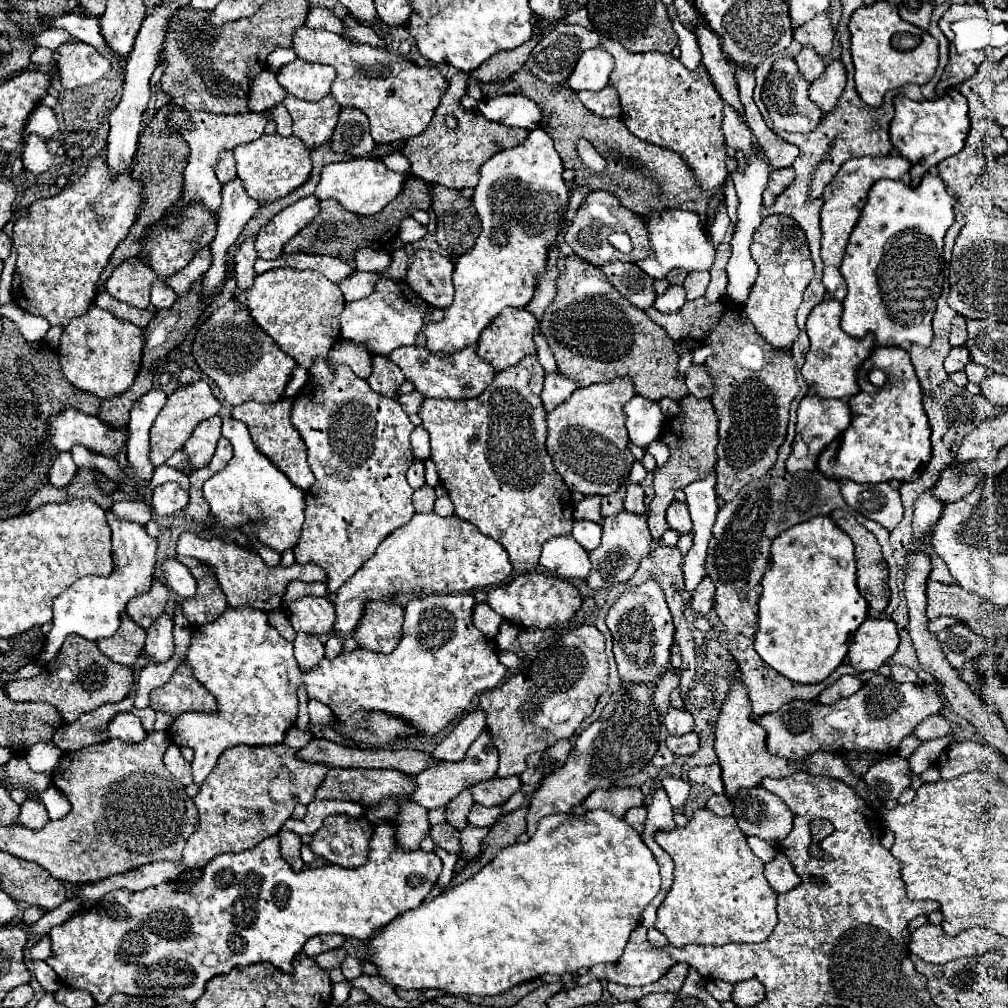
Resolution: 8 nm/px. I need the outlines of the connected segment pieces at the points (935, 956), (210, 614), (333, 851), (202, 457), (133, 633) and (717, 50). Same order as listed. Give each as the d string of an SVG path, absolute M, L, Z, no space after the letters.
M926 923L910 935L910 953L926 963L948 963L958 957L988 953L996 945L996 935L982 927L972 927L956 937L948 937L940 925Z
M176 555L175 558L190 569L192 577L198 583L196 595L182 601L182 611L186 619L190 621L192 627L216 621L228 607L226 595L222 593L216 577L210 573L210 569L206 569L204 563L200 563L197 559L181 555Z
M332 815L324 819L324 825L312 835L312 851L318 857L328 859L340 867L360 867L368 861L368 843L372 837L374 825L366 817L348 817L348 815Z
M219 416L202 421L192 431L190 439L184 443L184 453L188 457L188 467L178 469L186 477L190 477L194 471L206 467L216 451L216 443L221 437L222 421Z
M122 613L122 625L116 635L108 639L98 639L98 649L112 661L132 667L144 647L146 631L140 629L126 613Z
M698 23L694 33L696 33L698 45L702 49L702 63L708 69L716 91L742 117L744 115L744 105L742 105L742 101L738 97L738 87L736 87L734 71L732 71L730 63L726 61L726 57L722 53L722 45L720 45L718 37L708 27L704 27L702 23Z

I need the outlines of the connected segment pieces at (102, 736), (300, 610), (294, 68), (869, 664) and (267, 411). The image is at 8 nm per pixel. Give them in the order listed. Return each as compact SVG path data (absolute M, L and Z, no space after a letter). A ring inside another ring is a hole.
M134 691L124 701L102 705L86 715L80 715L80 719L74 723L58 727L52 741L62 751L78 751L82 749L82 745L90 747L96 743L104 743L110 739L106 735L106 727L112 721L112 717L116 717L118 713L130 711L132 703L134 703Z
M302 597L290 603L286 611L292 627L310 635L330 633L334 629L334 603L328 597Z
M296 59L284 65L276 74L278 82L289 95L306 101L319 101L330 94L336 70L320 63L306 63Z
M868 617L856 631L848 649L848 661L856 671L876 671L898 649L900 637L892 619Z
M280 399L276 403L270 405L262 405L262 403L244 403L240 407L234 407L230 417L232 419L240 419L248 425L248 431L252 435L252 441L256 445L258 451L264 453L264 457L268 457L278 469L282 469L282 473L300 489L308 489L314 483L314 475L308 467L306 461L306 445L300 437L300 433L294 429L294 425L290 423L290 409L294 407L294 399Z

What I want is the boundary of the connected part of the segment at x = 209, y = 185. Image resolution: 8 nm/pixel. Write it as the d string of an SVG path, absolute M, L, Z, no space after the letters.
M276 105L272 109L268 109L266 115L260 113L240 113L240 115L214 115L208 111L186 111L182 107L174 107L170 117L168 117L168 125L178 129L182 133L182 137L186 139L186 143L190 145L190 157L188 157L188 167L184 173L184 191L180 201L176 203L174 209L184 207L188 203L192 203L194 199L202 199L204 207L210 209L212 213L218 211L220 207L220 181L214 173L214 167L218 163L218 155L222 151L230 151L238 145L256 141L260 137L260 121L264 123L266 117L272 117L278 125L278 133L282 133L284 137L292 135L292 119L290 113L284 105Z

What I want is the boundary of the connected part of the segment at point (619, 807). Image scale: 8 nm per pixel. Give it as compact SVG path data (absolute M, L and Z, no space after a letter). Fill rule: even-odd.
M612 787L608 791L596 789L594 793L590 793L590 797L586 797L586 801L582 803L582 807L586 811L594 811L594 809L606 809L616 817L624 817L628 809L632 807L640 807L642 805L642 791L636 787Z

